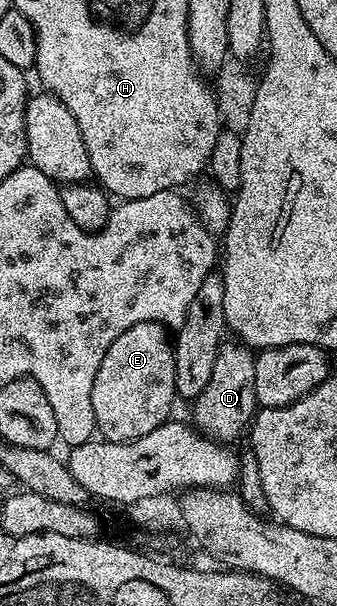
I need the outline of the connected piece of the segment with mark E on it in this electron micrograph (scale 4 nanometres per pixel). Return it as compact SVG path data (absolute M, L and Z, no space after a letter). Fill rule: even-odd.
M138 322L130 326L130 330L122 330L114 342L110 342L110 350L106 350L106 358L102 358L102 366L98 366L98 374L94 378L94 390L90 390L90 406L92 419L96 422L96 432L110 442L130 442L150 434L150 430L158 430L173 415L172 403L177 403L176 383L174 382L174 344L170 339L169 329L158 322Z

